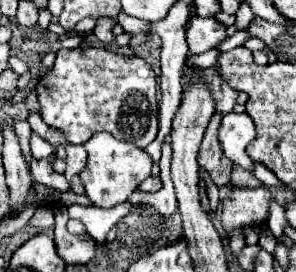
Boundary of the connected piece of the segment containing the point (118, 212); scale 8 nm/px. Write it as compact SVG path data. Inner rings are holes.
M122 202L112 210L102 210L98 206L70 206L68 214L70 218L78 218L82 220L82 224L86 226L88 234L94 236L94 240L98 240L98 244L104 244L108 230L118 222L118 218L124 218L130 212L130 204Z

